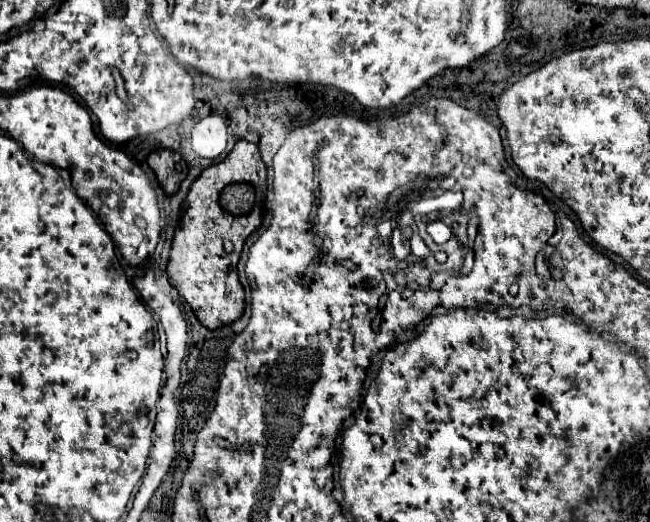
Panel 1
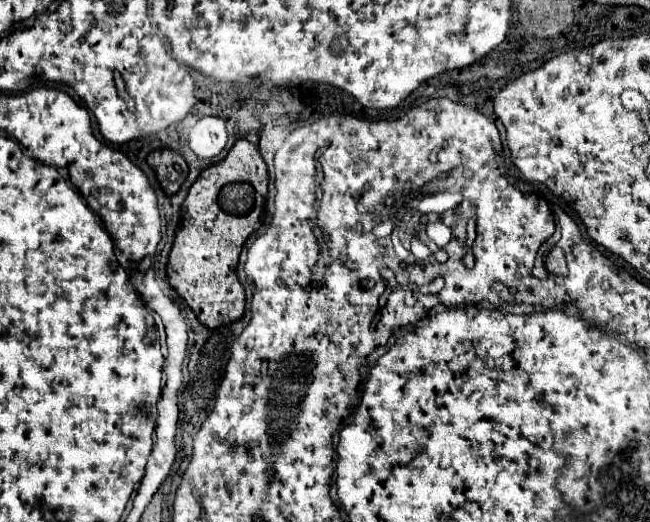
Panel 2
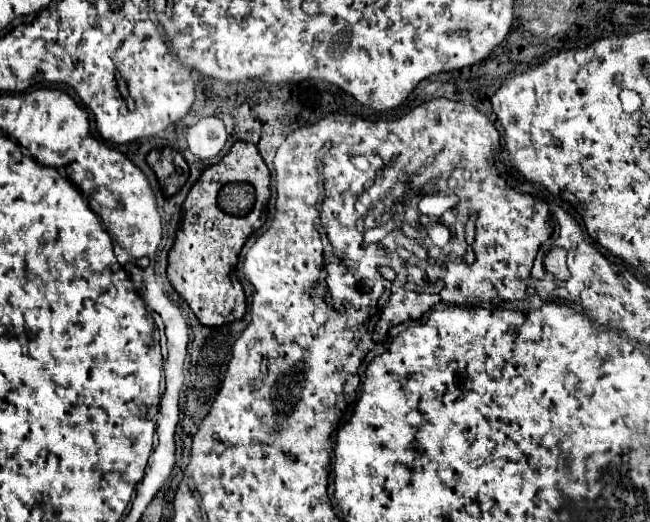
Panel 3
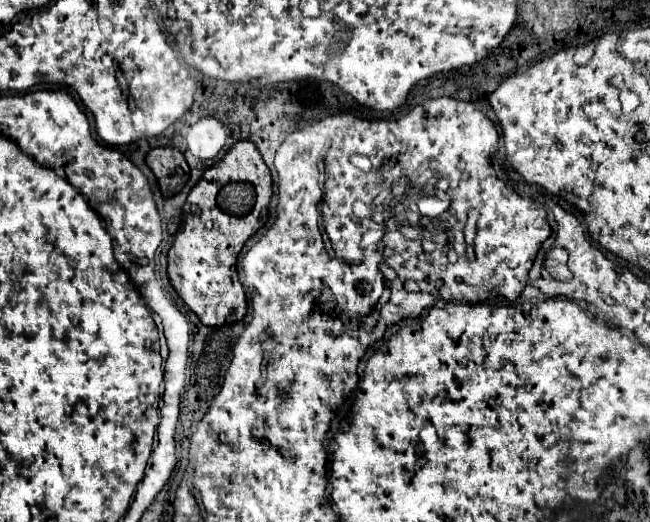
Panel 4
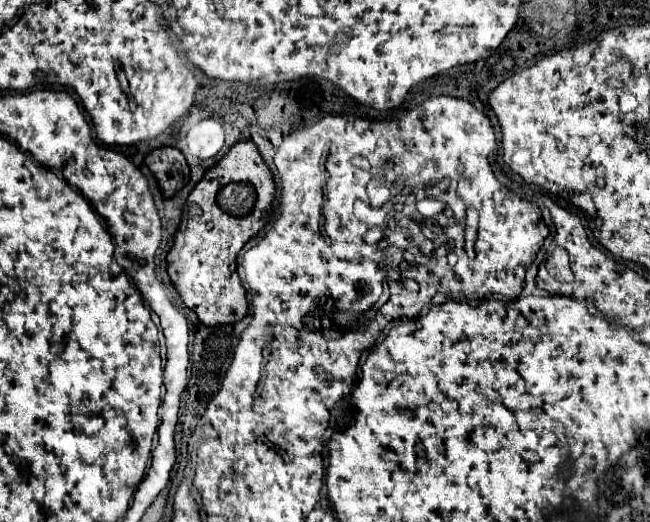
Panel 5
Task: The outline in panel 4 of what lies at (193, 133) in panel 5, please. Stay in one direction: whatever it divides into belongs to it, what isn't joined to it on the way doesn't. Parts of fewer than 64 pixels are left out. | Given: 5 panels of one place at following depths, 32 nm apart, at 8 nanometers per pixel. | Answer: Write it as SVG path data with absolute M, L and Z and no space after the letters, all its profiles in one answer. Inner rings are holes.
M202 118L202 120L198 120L190 128L190 132L186 136L190 152L196 158L202 158L202 160L214 158L222 150L224 138L226 138L224 126L216 118Z

